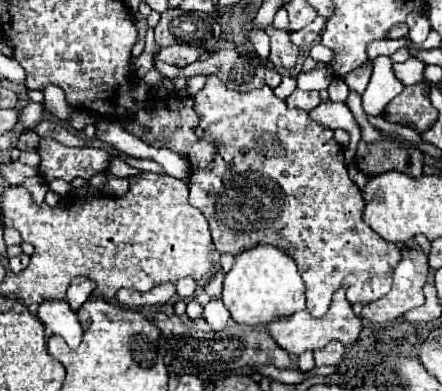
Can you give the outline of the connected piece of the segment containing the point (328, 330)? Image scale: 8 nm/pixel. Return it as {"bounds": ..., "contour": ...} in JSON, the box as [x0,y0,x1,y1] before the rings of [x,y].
{"bounds":[267,288,361,356],"contour":[[[339,288],[333,294],[331,306],[329,306],[329,310],[327,310],[325,316],[313,318],[313,316],[309,316],[309,312],[301,310],[301,312],[295,312],[293,316],[289,316],[289,318],[281,318],[277,322],[267,324],[267,332],[271,334],[271,338],[285,352],[299,356],[299,354],[303,354],[307,350],[319,350],[319,348],[323,348],[329,340],[339,340],[341,344],[351,344],[359,336],[359,332],[361,332],[361,320],[359,320],[359,316],[353,314],[351,304],[345,298],[345,288]]]}

